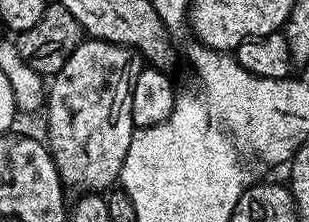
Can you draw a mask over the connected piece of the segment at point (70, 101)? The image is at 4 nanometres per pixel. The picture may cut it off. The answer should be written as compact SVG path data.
M90 38L80 42L79 46L73 52L73 56L69 56L69 60L65 60L65 64L59 69L58 74L50 79L49 85L45 90L45 115L47 114L47 138L45 137L45 145L51 151L51 159L55 162L55 167L59 173L59 178L63 181L64 187L71 186L75 192L103 192L108 188L114 187L119 182L119 173L125 164L125 156L129 152L129 144L131 143L131 135L135 130L133 124L133 84L137 80L141 69L141 58L134 49L125 46L119 46L117 43L104 42L101 39Z

